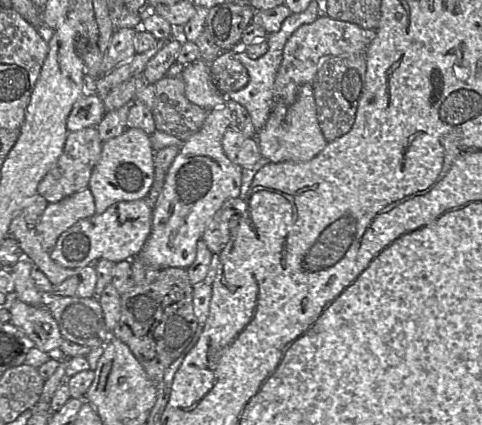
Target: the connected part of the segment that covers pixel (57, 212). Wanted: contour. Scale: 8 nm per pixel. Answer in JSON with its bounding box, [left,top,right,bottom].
[36,188,95,252]

